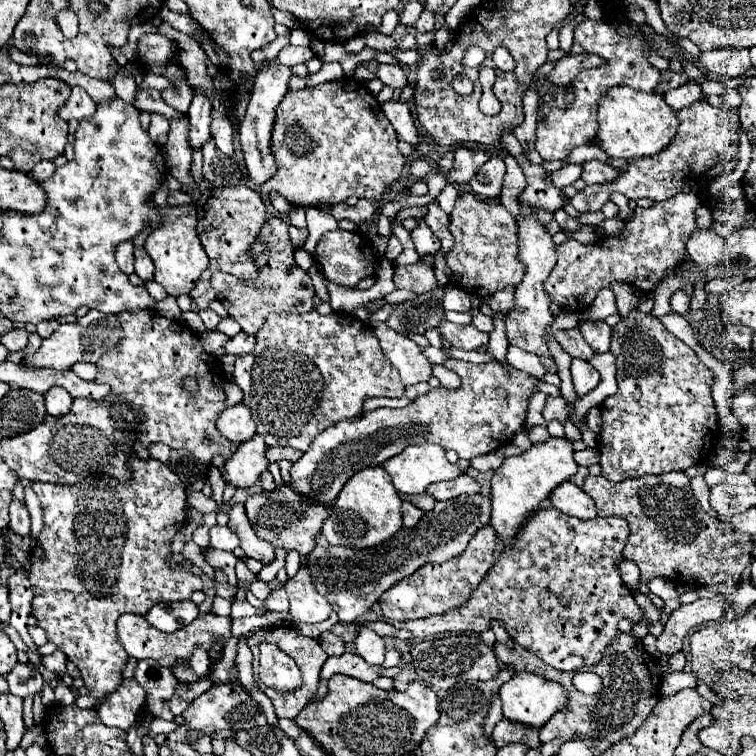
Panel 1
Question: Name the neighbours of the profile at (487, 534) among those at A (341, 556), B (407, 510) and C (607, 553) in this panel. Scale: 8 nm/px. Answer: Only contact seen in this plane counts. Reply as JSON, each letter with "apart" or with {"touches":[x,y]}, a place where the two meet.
{"A":{"touches":[430,562]},"B":"apart","C":{"touches":[448,610]}}

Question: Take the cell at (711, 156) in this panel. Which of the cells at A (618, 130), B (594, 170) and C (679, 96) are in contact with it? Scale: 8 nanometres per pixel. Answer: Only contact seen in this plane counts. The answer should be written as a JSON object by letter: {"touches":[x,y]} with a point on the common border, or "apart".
{"A":{"touches":[663,147]},"B":{"touches":[604,183]},"C":{"touches":[688,105]}}

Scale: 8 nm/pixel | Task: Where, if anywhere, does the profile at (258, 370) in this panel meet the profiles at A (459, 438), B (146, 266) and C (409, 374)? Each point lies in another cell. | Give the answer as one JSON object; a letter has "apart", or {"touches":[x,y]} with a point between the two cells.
{"A":{"touches":[329,427]},"B":"apart","C":{"touches":[387,357]}}

